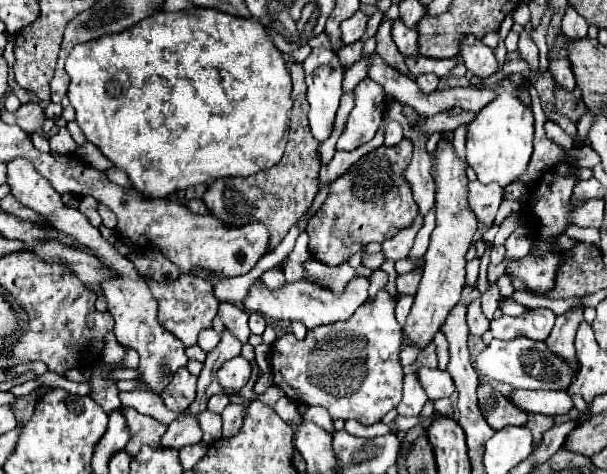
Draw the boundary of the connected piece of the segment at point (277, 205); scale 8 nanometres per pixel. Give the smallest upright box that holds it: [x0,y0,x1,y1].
[203,63,319,249]

